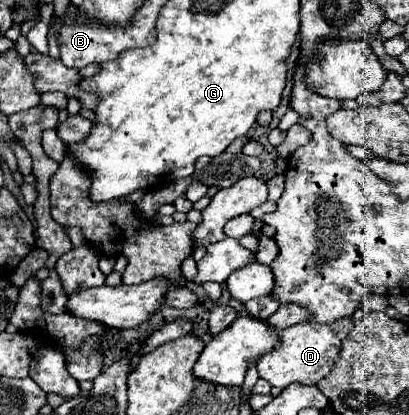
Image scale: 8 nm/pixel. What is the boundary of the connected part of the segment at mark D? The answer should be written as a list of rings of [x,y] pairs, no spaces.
[[[340,317],[338,321],[332,321],[326,325],[316,325],[314,321],[306,321],[284,329],[280,333],[282,345],[266,353],[264,357],[260,357],[256,363],[260,377],[280,389],[286,389],[290,383],[316,385],[322,377],[330,373],[342,349],[342,341],[348,337],[350,329],[354,329],[354,317]]]

